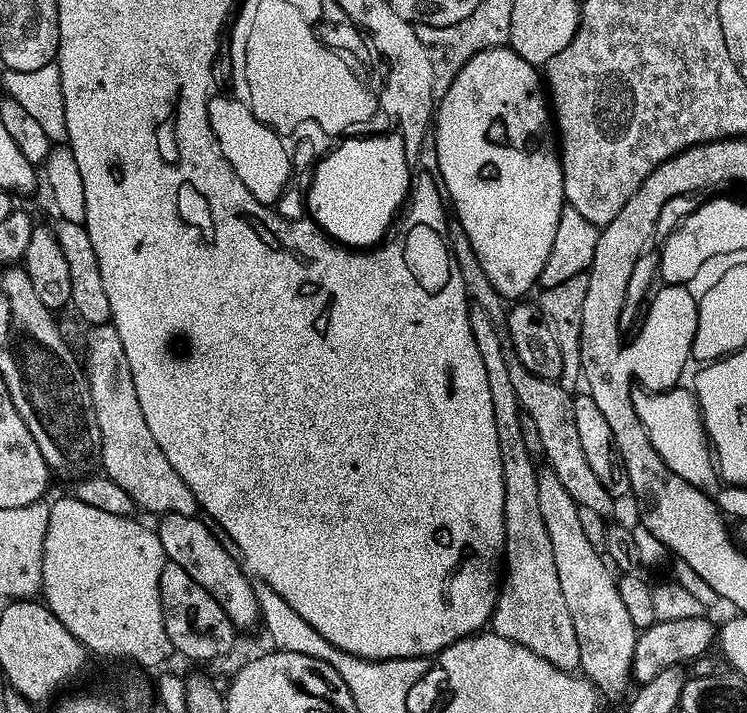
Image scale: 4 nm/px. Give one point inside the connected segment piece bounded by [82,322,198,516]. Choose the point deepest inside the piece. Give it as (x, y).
(129, 456)

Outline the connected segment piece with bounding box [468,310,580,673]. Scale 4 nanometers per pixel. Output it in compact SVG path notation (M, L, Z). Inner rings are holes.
M469 311L470 334L474 334L474 342L478 342L478 354L482 354L482 366L486 366L486 382L490 382L490 394L486 397L494 402L494 426L498 426L498 450L502 454L502 486L504 487L504 554L502 557L502 583L496 593L496 608L492 611L491 631L497 632L502 638L514 642L518 646L526 646L526 650L534 650L538 658L544 658L563 672L575 673L580 667L580 651L578 650L578 634L574 634L574 622L570 618L570 610L566 606L566 598L562 594L562 585L558 583L558 569L554 567L554 550L550 550L550 534L546 530L546 522L542 522L542 513L538 510L538 484L536 473L538 464L532 461L528 453L528 440L524 437L524 424L520 401L515 397L513 384L510 383L509 371L505 359L502 358L500 345L501 333L487 314Z

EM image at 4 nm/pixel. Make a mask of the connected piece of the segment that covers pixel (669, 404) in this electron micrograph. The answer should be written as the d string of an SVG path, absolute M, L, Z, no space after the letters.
M673 381L673 388L669 388L666 398L647 402L645 409L642 414L648 437L662 462L666 462L666 466L670 466L670 470L674 470L678 478L690 482L696 488L715 489L721 483L718 462L713 457L712 445L708 442L700 417L700 407L692 390L682 388L682 382Z

